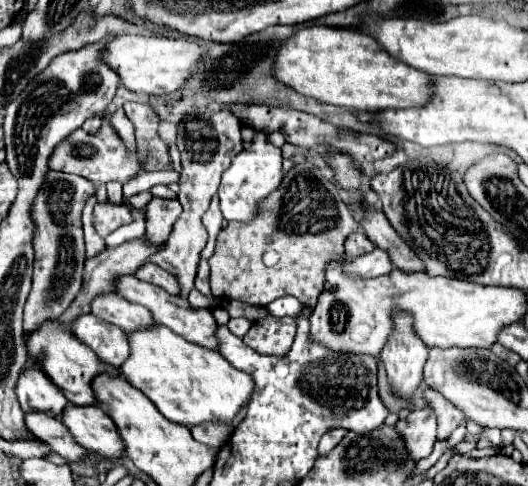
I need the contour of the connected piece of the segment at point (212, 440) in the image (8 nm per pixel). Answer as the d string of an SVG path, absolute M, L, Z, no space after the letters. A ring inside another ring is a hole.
M201 424L201 426L195 426L195 428L191 428L191 434L193 434L193 438L197 440L197 442L203 442L203 444L207 444L207 446L211 446L211 448L219 448L225 440L227 440L227 436L229 436L229 426L225 426L225 424Z

